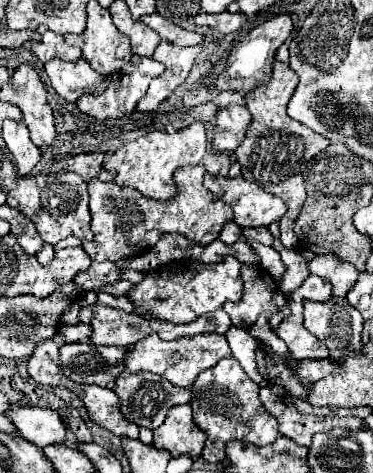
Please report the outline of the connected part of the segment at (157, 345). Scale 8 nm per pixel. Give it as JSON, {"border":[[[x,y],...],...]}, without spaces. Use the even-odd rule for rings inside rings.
{"border":[[[149,335],[133,345],[133,349],[127,351],[123,365],[129,373],[157,373],[165,377],[169,383],[179,387],[191,387],[197,375],[209,367],[215,367],[221,357],[229,357],[229,345],[223,335],[197,335],[197,337],[181,337],[175,341],[163,341],[157,339],[157,335]]]}

